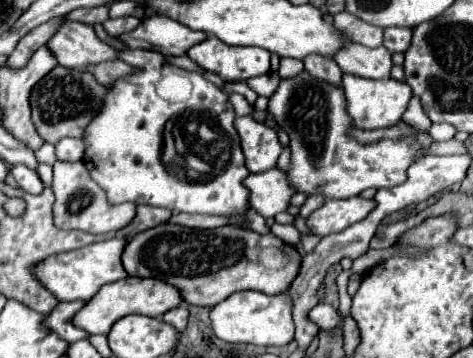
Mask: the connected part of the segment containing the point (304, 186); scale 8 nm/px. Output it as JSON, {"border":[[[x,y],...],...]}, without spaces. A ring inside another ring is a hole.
{"border":[[[307,72],[291,80],[281,80],[277,92],[269,98],[267,110],[291,138],[291,166],[287,176],[299,192],[321,192],[325,198],[351,198],[367,188],[379,190],[403,184],[407,180],[407,168],[415,162],[421,148],[433,142],[431,136],[419,132],[401,142],[383,140],[367,146],[357,144],[347,138],[351,122],[345,112],[343,90],[319,84],[319,80],[311,80]]]}

